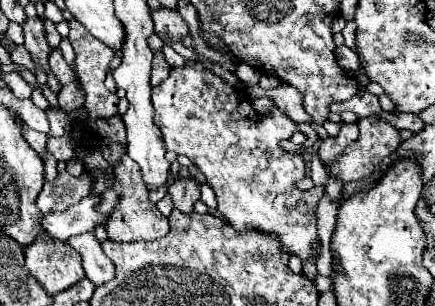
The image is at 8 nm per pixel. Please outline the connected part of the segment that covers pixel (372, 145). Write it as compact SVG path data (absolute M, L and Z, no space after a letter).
M376 116L360 118L358 128L360 138L356 144L346 148L330 168L342 182L354 182L370 176L370 172L374 172L374 168L378 168L378 164L400 144L398 130Z

